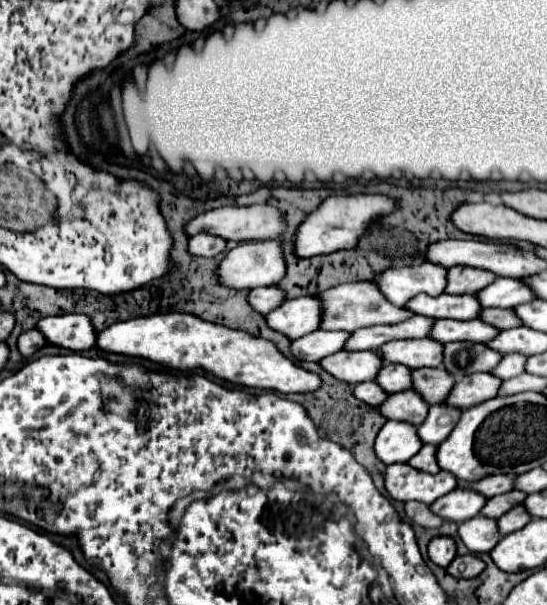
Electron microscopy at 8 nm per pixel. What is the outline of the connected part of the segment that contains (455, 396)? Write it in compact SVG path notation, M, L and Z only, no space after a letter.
M472 373L470 377L464 377L452 387L448 397L444 399L444 405L456 409L470 409L482 401L496 397L500 385L502 381L490 373Z

